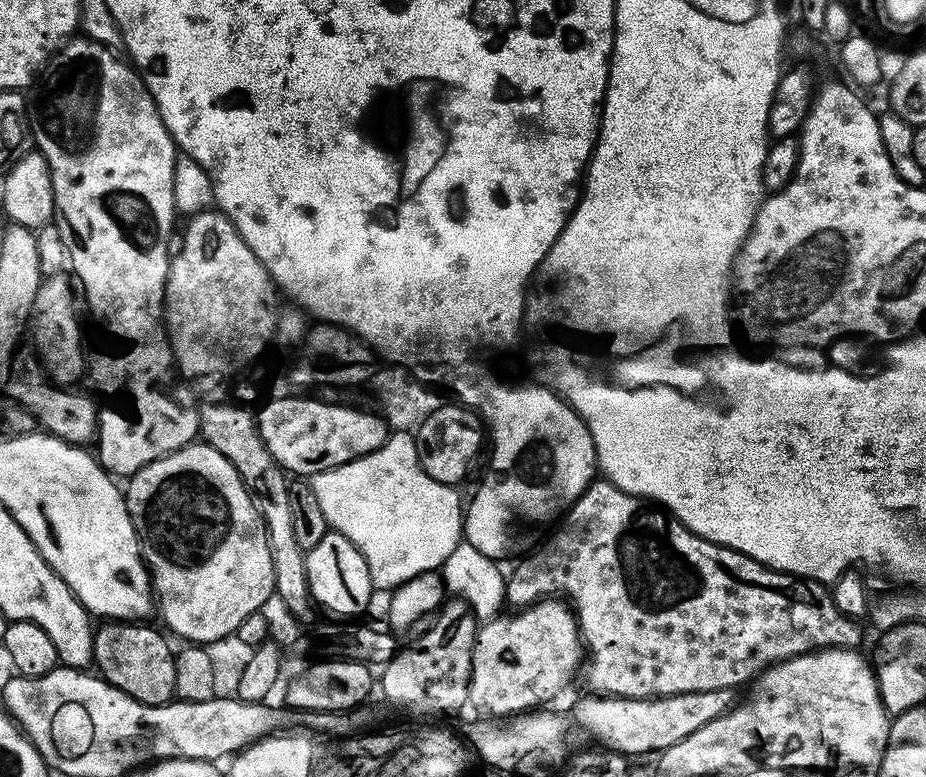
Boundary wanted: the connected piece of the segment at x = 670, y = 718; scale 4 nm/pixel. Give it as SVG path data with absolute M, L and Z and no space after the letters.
M716 688L713 692L683 692L677 696L657 696L655 698L629 698L626 696L602 696L584 694L576 704L572 716L580 723L580 728L588 736L597 740L597 745L623 754L625 757L640 756L643 752L659 753L665 748L679 744L686 736L693 735L701 728L718 720L737 703L736 688Z

